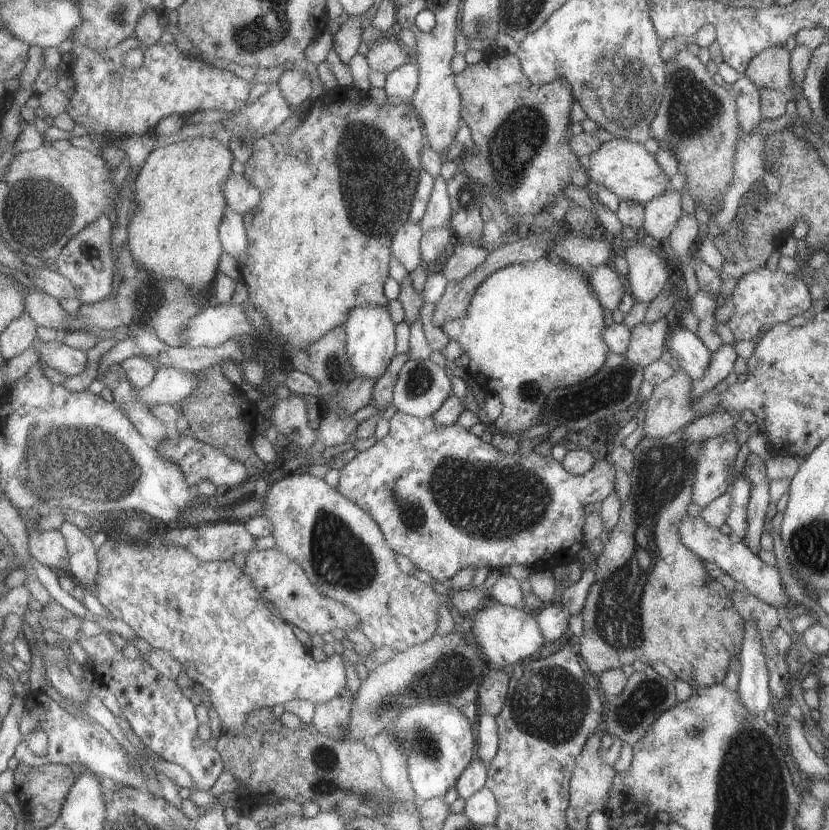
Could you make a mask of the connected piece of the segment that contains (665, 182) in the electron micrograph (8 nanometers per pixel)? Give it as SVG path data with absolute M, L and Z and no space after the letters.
M612 138L601 143L594 153L588 154L588 157L588 166L584 168L588 180L605 187L619 201L633 201L642 205L654 196L672 188L669 179L656 165L654 155L647 154L642 144Z

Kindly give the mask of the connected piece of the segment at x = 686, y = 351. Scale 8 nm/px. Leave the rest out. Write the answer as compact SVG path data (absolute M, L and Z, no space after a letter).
M679 322L667 327L665 350L675 357L680 370L691 379L699 378L705 372L711 356L701 339Z

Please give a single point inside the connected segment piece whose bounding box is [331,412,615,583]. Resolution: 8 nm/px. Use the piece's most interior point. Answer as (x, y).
(440, 496)

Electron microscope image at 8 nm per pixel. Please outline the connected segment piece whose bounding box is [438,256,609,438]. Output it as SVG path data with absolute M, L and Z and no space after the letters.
M545 257L496 270L486 276L473 291L461 318L449 319L438 327L448 340L459 344L468 356L464 376L487 394L495 394L502 407L492 429L515 438L540 423L541 405L550 390L568 387L593 376L609 354L601 338L600 304L588 288L583 270L569 265L564 269Z

